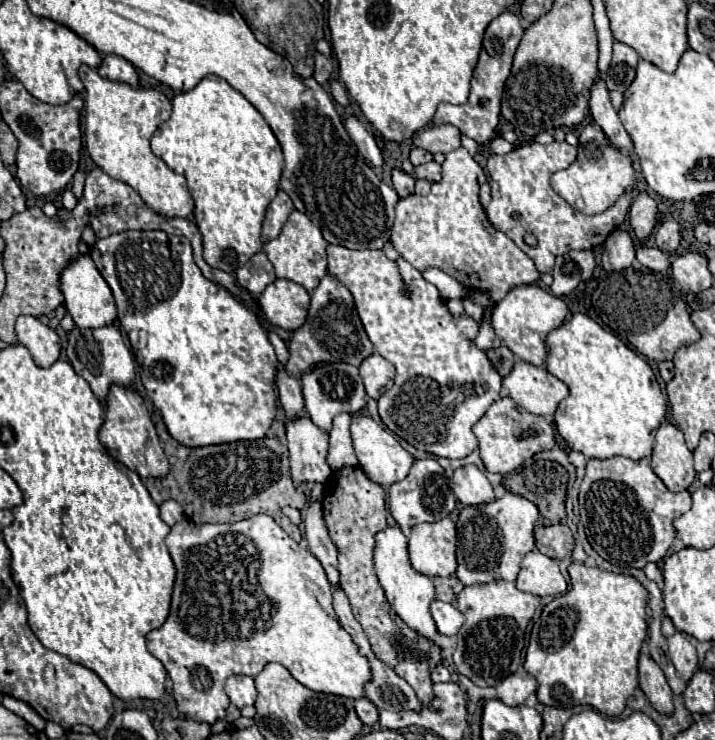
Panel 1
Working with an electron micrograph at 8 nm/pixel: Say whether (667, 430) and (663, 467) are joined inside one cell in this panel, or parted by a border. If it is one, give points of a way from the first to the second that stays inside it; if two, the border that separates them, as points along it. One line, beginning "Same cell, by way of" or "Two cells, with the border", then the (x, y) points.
Same cell, by way of (674, 450)

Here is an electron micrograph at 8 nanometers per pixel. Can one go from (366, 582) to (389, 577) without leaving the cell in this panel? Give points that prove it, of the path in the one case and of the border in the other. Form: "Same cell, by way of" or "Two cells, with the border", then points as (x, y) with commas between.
Two cells, with the border (388, 526), (387, 529), (380, 531), (376, 535), (374, 567), (390, 607), (410, 628)

